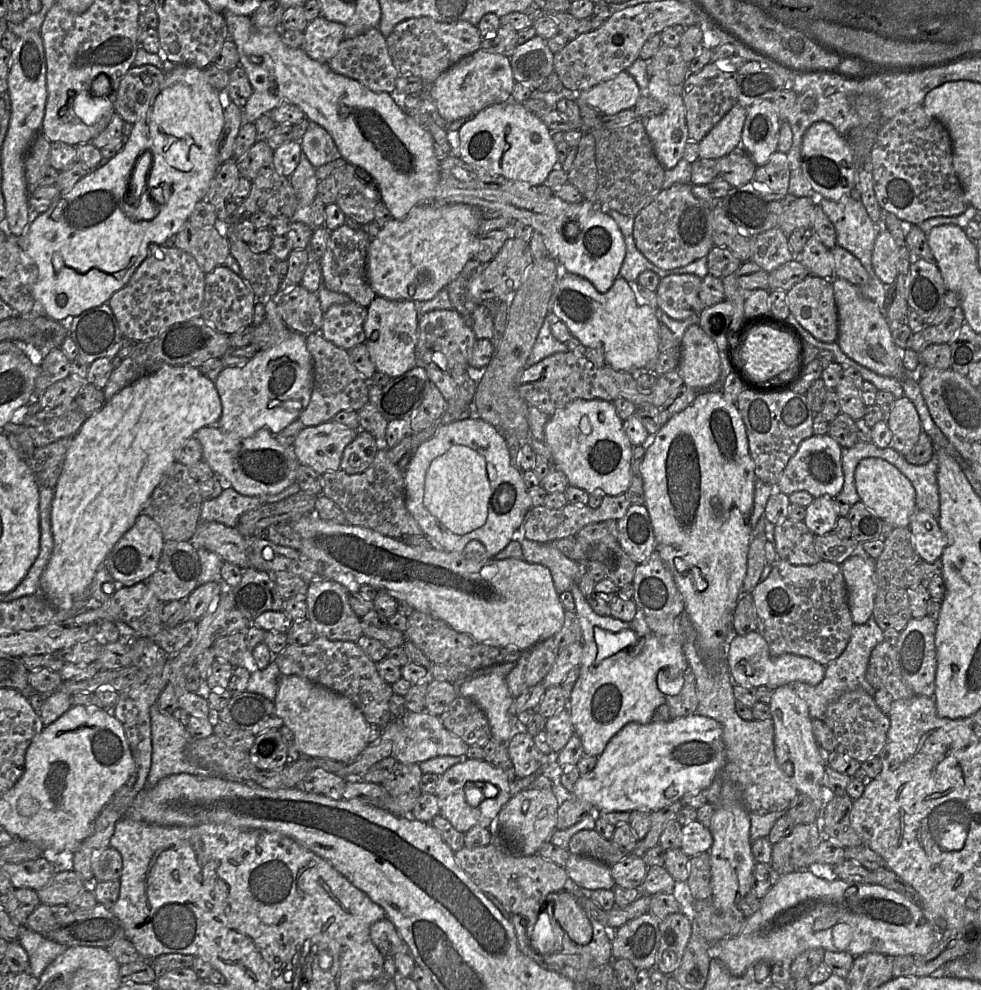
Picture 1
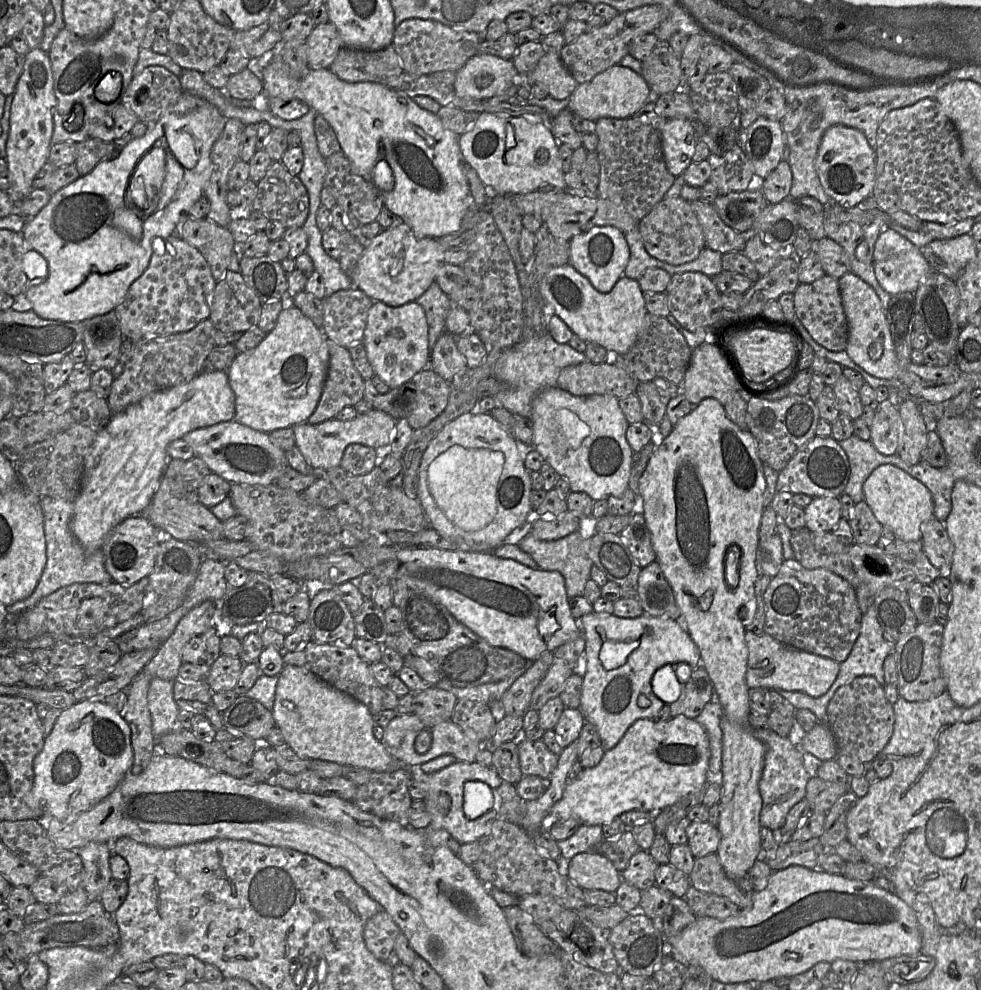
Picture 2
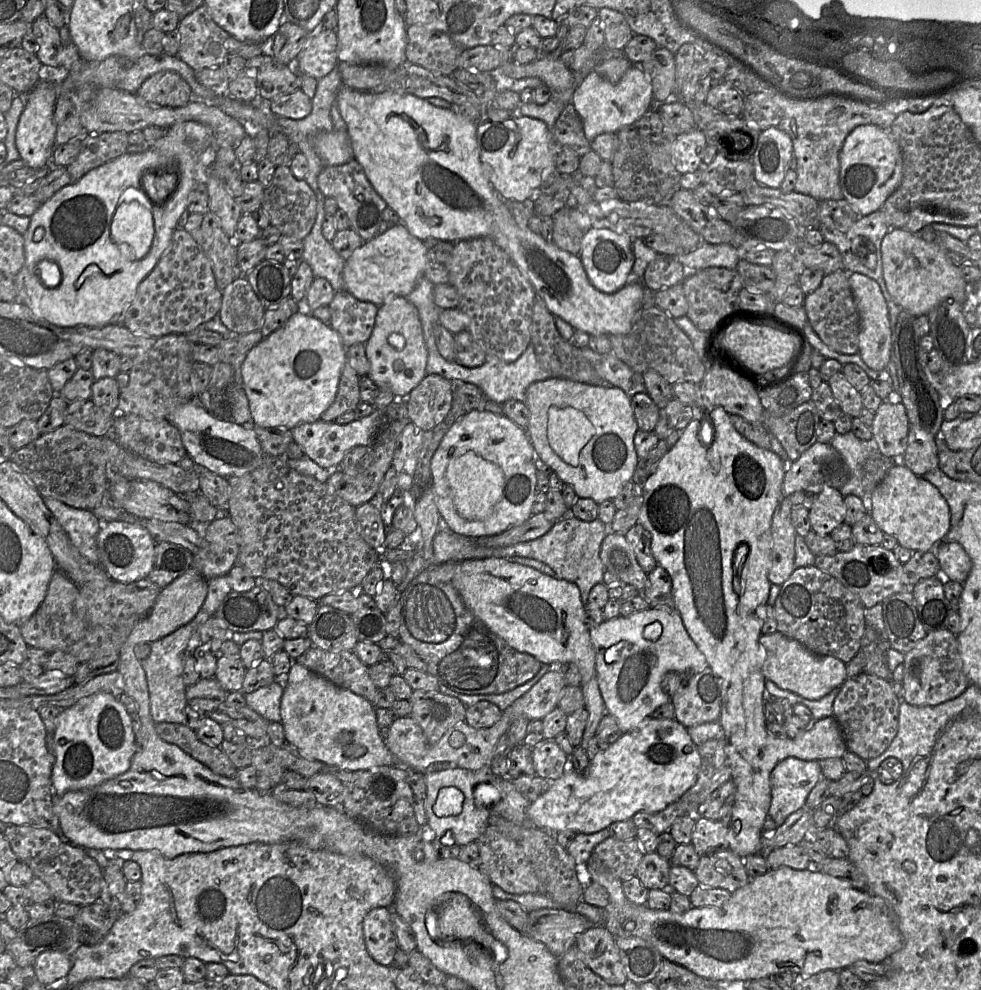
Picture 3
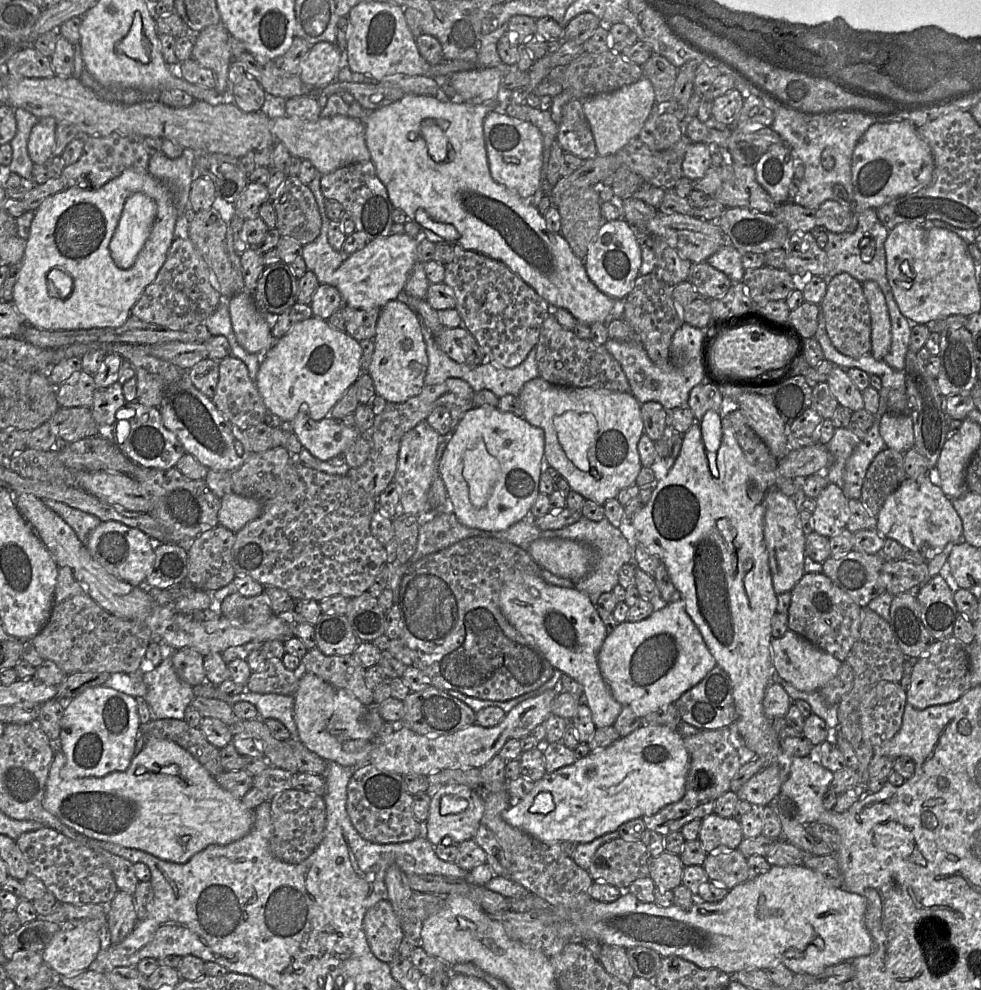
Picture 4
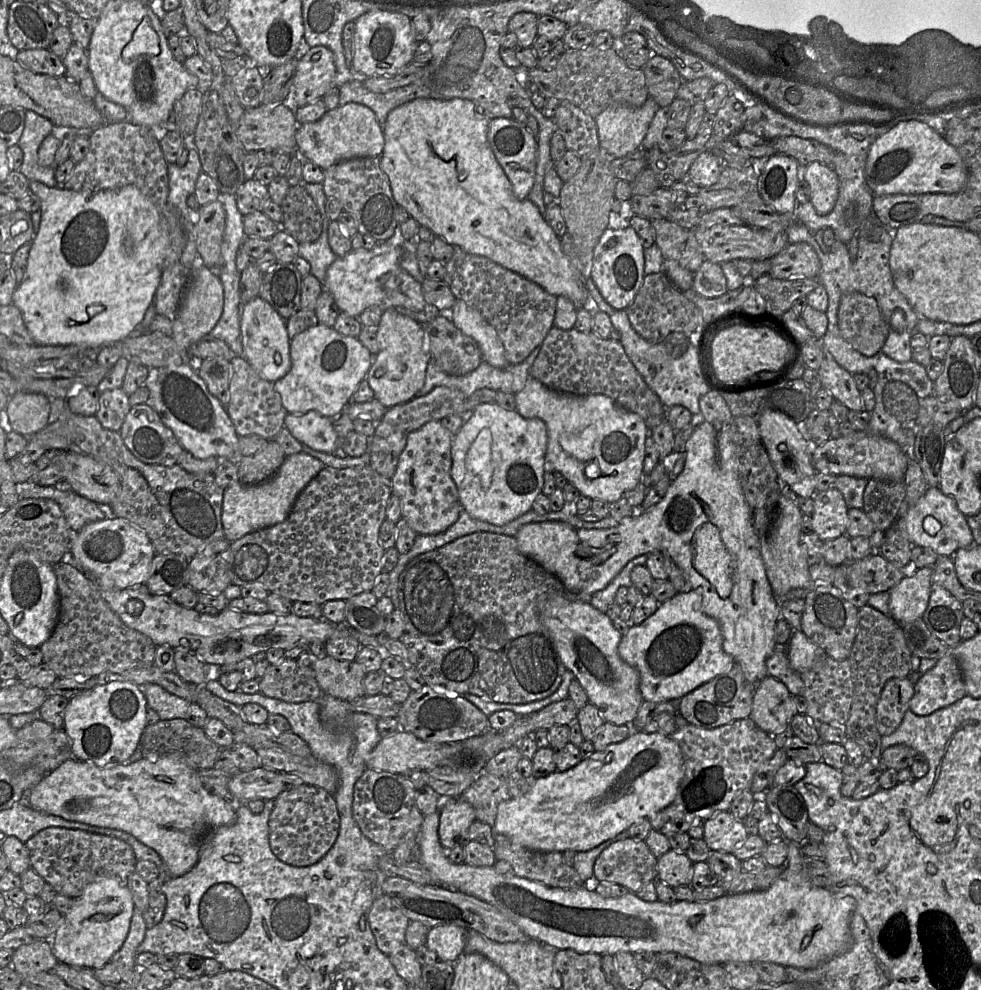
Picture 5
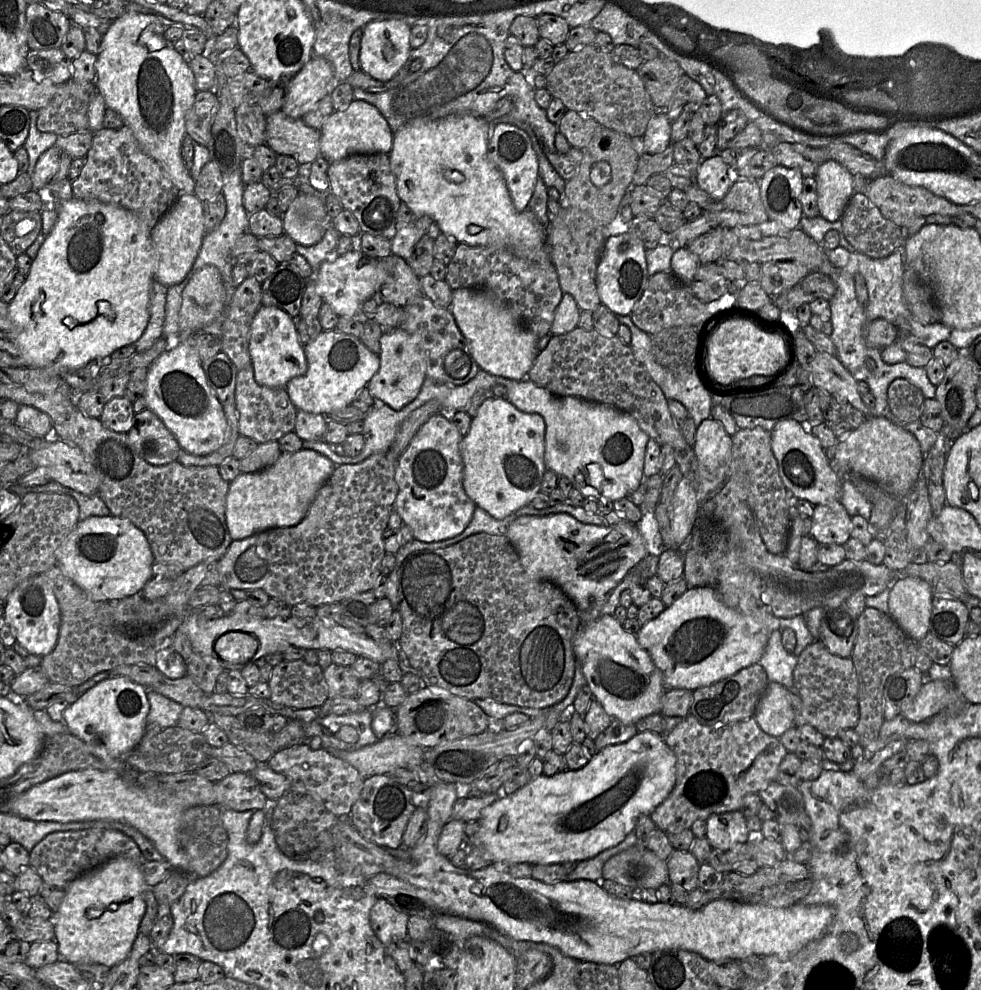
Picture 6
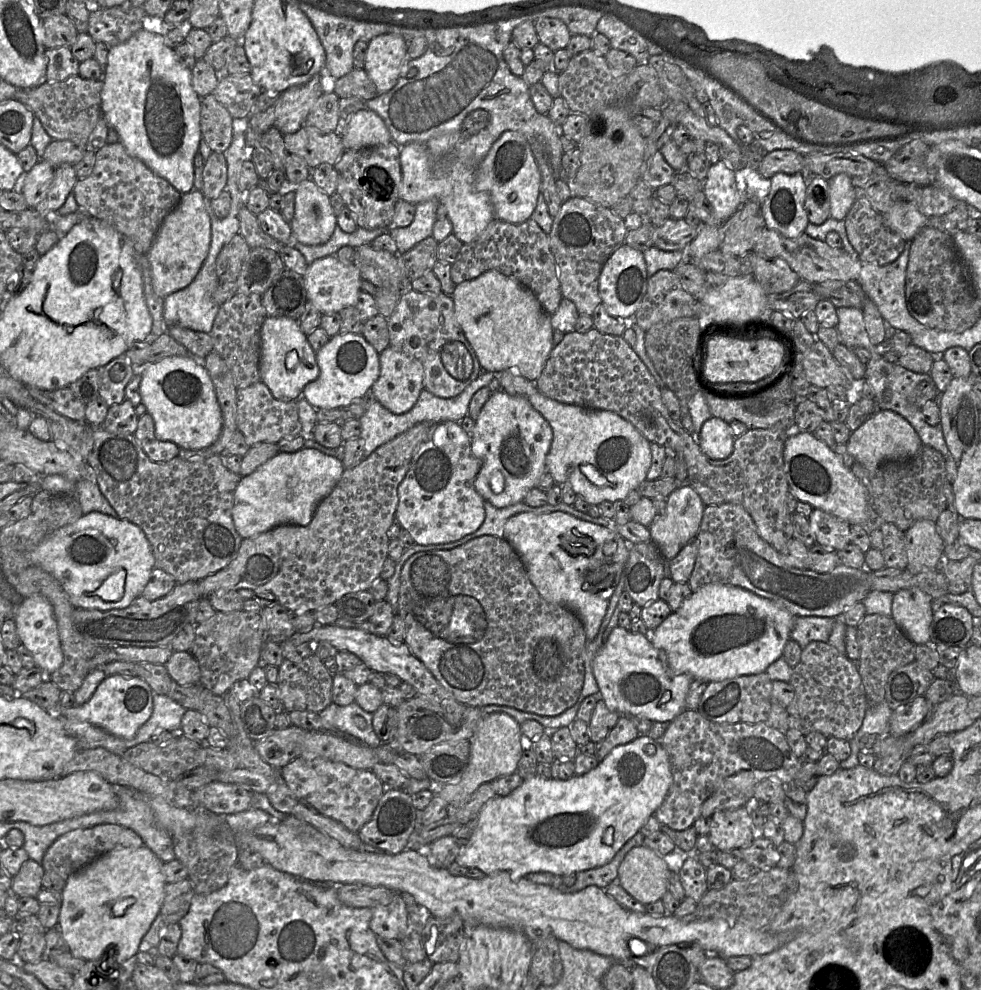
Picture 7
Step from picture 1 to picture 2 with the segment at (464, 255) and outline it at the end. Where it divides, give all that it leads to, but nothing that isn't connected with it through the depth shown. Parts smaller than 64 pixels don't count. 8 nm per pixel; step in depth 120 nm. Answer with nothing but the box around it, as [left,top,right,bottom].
[352,219,445,307]

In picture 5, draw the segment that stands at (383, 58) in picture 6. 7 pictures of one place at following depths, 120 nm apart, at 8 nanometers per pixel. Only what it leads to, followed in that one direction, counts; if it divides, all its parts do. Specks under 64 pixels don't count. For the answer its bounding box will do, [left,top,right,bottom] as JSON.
[352,11,417,77]

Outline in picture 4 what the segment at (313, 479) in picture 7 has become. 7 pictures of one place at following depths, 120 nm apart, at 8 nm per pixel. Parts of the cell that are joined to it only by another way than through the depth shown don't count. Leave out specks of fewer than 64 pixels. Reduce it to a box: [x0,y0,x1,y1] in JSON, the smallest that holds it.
[218,492,261,533]

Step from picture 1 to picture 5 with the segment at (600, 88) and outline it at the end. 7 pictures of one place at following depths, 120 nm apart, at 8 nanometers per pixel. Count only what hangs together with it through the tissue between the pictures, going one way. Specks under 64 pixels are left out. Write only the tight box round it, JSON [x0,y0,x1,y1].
[595,96,659,158]

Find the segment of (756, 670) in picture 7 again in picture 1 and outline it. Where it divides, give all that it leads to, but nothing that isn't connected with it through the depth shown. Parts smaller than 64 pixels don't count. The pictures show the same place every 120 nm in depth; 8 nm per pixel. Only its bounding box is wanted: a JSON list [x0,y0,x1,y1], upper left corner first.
[567,583,690,757]

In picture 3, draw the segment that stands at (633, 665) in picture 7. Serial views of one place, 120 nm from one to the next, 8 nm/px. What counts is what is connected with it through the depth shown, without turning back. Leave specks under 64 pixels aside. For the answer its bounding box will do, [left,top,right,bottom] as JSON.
[452,557,607,749]

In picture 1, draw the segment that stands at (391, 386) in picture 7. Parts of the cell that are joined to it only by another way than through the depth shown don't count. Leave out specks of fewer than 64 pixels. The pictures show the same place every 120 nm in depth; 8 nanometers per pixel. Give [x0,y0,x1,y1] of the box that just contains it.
[364,296,419,378]

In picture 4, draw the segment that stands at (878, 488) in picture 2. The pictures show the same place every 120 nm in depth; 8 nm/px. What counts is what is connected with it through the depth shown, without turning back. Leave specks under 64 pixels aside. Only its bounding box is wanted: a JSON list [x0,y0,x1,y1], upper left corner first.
[876,474,962,554]

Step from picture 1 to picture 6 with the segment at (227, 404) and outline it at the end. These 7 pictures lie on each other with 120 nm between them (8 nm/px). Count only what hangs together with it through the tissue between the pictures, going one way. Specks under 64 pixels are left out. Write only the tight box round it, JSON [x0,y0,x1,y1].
[285,330,379,415]

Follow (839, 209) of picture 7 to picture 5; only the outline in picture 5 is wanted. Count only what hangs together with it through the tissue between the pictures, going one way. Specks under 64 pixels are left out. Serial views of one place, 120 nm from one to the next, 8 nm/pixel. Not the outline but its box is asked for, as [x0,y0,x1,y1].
[802,161,840,215]

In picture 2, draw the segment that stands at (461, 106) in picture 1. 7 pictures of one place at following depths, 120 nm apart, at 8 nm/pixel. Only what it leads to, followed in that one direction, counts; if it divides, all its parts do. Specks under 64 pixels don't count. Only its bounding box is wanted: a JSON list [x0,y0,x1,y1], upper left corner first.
[453,54,518,99]

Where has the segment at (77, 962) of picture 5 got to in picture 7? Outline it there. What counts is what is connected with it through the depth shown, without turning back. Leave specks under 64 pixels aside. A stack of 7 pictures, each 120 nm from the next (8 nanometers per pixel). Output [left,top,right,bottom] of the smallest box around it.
[57,847,165,964]

